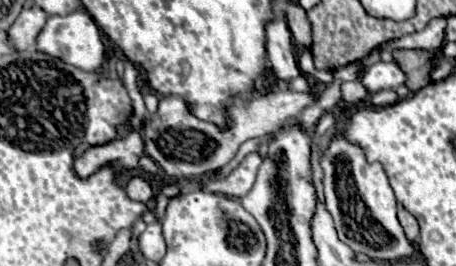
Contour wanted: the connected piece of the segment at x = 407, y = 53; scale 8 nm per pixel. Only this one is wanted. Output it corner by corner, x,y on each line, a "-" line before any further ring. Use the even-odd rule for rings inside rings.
393,50
395,62
401,66
401,70
407,74
407,88
411,92
417,92
419,88
427,86
429,72
433,66
433,52
429,50

